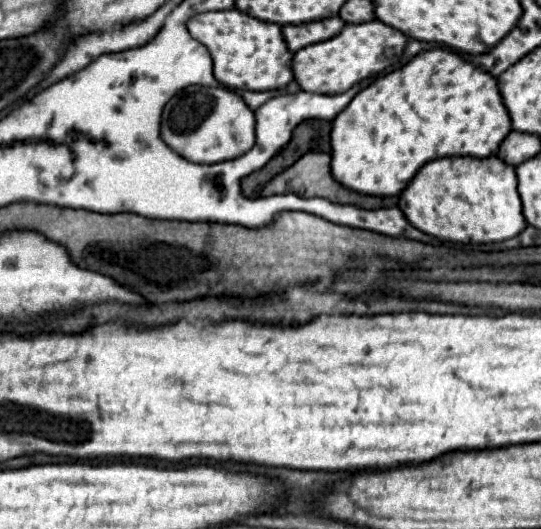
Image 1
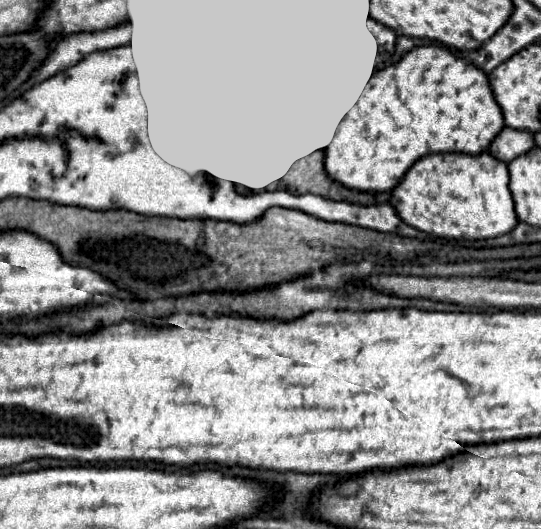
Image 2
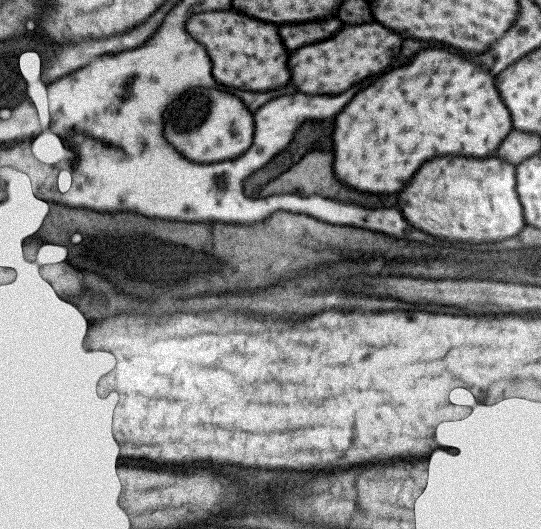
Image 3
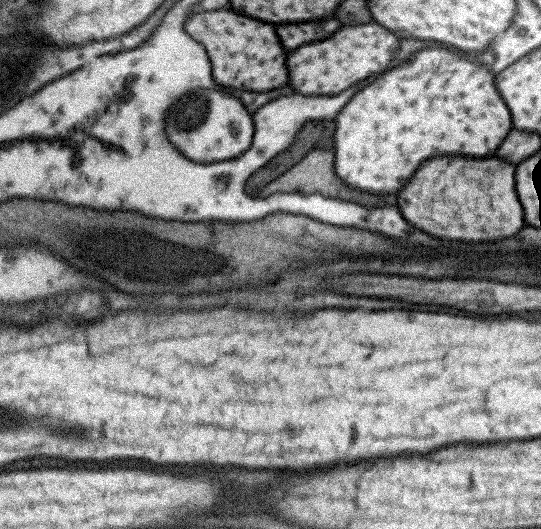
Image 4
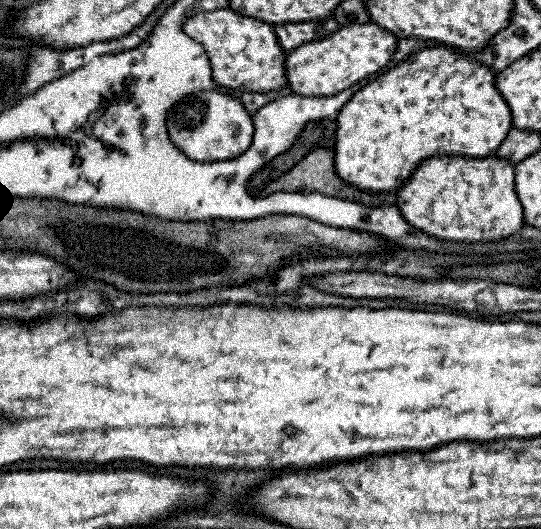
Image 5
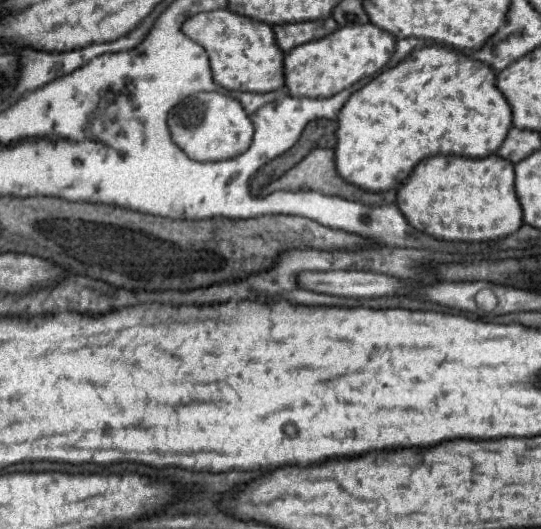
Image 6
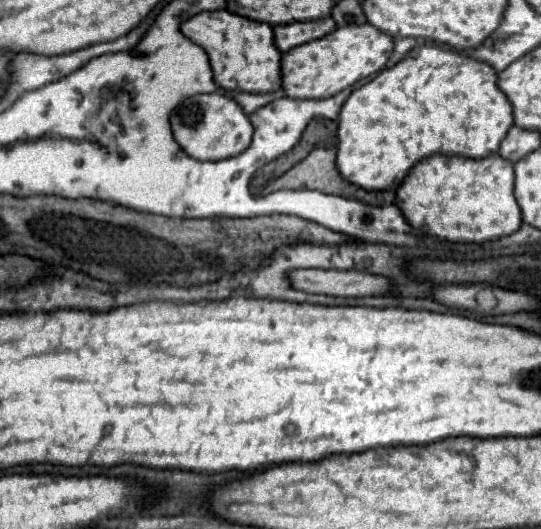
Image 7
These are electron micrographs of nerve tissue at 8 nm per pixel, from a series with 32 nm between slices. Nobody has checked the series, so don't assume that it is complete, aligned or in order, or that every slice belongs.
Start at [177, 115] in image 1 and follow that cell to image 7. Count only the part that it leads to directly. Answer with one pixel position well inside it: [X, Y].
[209, 127]

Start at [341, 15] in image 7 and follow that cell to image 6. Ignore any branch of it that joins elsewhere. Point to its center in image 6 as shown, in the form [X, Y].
[350, 12]

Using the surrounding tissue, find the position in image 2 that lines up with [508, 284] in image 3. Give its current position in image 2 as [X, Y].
[500, 281]

